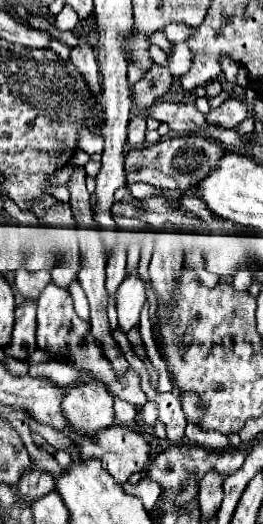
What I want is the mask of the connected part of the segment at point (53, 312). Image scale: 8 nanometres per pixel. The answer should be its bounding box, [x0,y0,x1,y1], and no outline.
[37,283,147,409]

